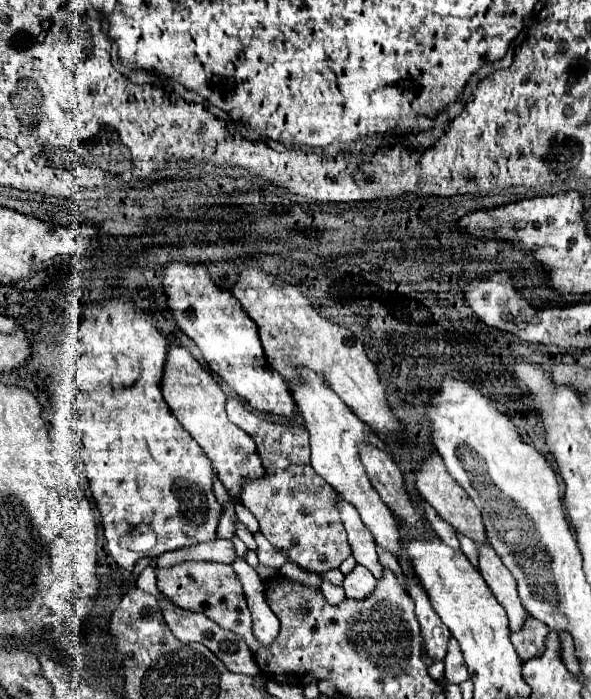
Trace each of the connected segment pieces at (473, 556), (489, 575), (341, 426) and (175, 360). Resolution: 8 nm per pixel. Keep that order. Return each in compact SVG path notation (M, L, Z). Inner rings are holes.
M460 537L460 545L462 545L462 553L468 557L468 561L472 561L472 565L478 569L478 547L474 545L474 541L468 541L468 537Z
M490 547L480 549L480 573L486 585L490 587L490 591L494 593L494 597L498 599L498 603L506 609L508 619L510 619L510 629L520 631L524 627L528 611L524 609L518 597L516 579L512 577L512 573L508 573L504 563L496 557L494 549Z
M300 369L300 375L306 379L306 383L304 385L290 385L290 389L294 393L298 411L302 413L302 419L304 419L306 429L310 433L314 471L320 477L324 477L350 505L356 507L364 525L374 535L374 541L380 547L384 547L386 551L390 551L396 559L400 559L402 535L398 529L398 521L392 515L392 511L384 505L378 491L372 487L372 483L364 471L364 465L360 461L360 445L384 449L386 441L382 437L374 435L372 429L368 429L368 425L360 423L360 419L340 401L340 397L336 397L336 393L332 393L332 389L328 389L328 385L324 385L320 381L320 377L316 377L316 373L308 373L308 369Z
M170 347L168 365L164 369L162 393L174 417L180 421L180 425L190 433L190 437L200 445L200 449L212 461L214 471L222 481L222 485L226 487L228 495L234 501L240 501L242 485L246 481L264 477L266 471L262 467L262 459L258 455L254 439L228 421L224 411L226 395L220 383L216 381L216 377L210 371L204 371L202 365L184 347Z

